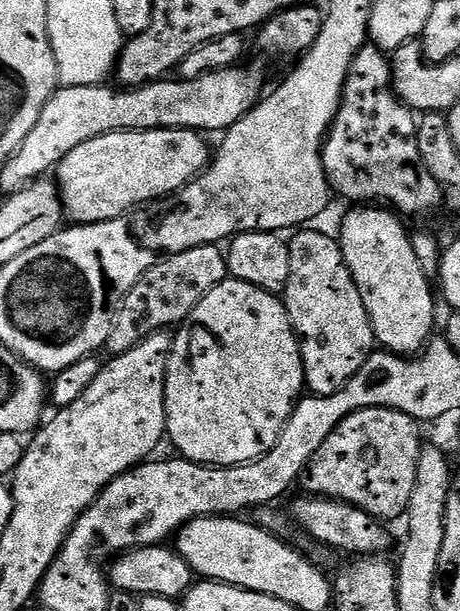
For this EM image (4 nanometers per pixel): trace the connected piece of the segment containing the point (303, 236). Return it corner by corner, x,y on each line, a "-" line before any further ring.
303,228
290,235
289,284
281,297
299,337
306,389
319,396
333,396
361,372
361,364
376,353
377,343
369,312
365,312
365,300
353,284
338,241
311,229
315,228

